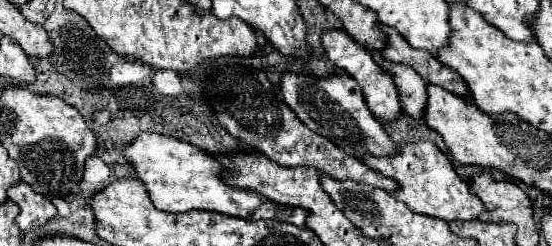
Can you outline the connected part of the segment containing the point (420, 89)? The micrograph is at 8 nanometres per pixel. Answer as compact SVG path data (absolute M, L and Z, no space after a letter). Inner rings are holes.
M372 52L372 56L374 56L374 62L382 70L386 70L394 76L394 84L400 92L404 112L412 114L414 118L422 118L424 116L424 104L426 104L426 82L424 82L424 78L412 66L386 62L380 52Z

